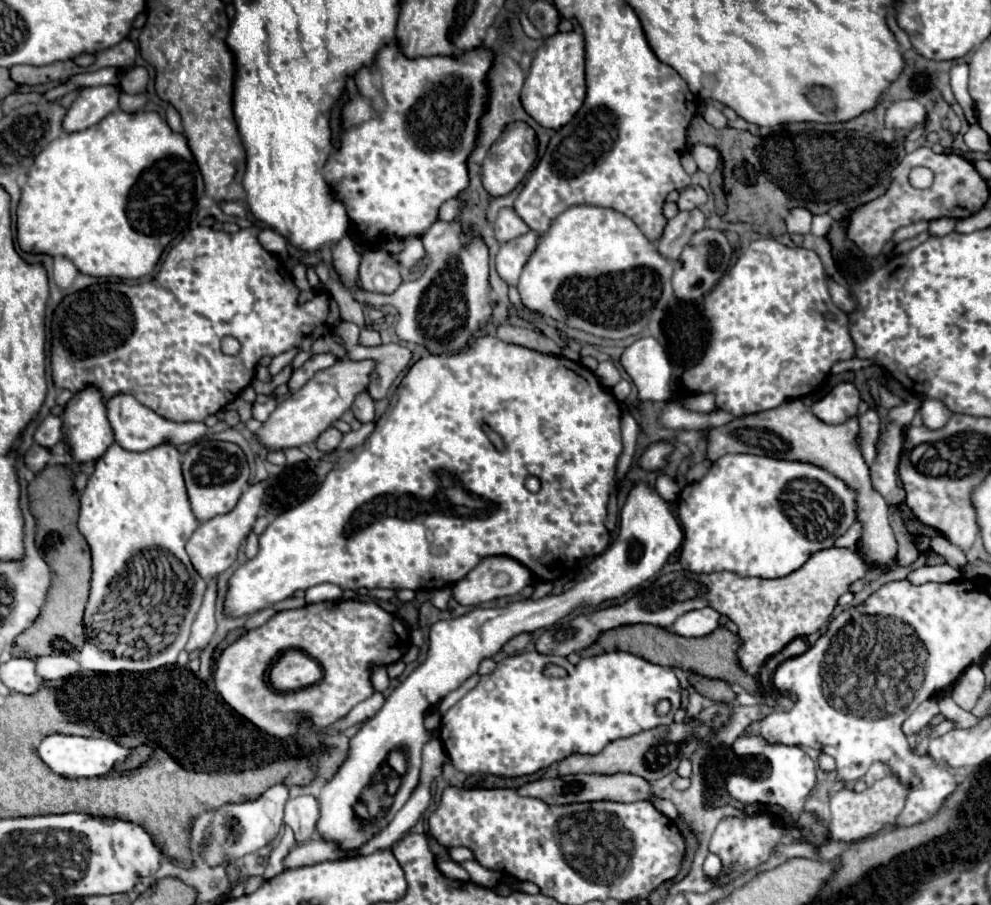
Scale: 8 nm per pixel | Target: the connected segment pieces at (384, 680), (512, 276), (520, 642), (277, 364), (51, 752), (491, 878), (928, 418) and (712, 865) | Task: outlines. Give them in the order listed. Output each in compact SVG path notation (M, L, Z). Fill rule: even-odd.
M377 664L377 666L371 666L371 684L377 692L384 692L389 684L390 679L387 673L387 666L383 664Z
M527 232L515 240L509 240L505 244L501 244L501 250L497 254L497 272L499 276L507 282L507 284L517 284L519 274L523 270L523 266L527 264L527 260L531 258L533 250L539 244L539 234L537 232Z
M519 634L519 636L515 636L515 638L511 638L505 646L503 646L503 652L507 652L507 654L517 654L517 652L523 652L529 644L533 642L533 636L531 634Z
M294 348L289 352L285 352L279 356L276 356L272 359L270 365L268 366L268 370L272 376L277 375L283 368L287 366L287 364L291 364L294 357L298 352L300 352L300 348Z
M53 734L47 736L41 746L39 746L39 756L41 760L55 772L55 774L65 774L65 776L103 776L117 762L123 762L129 756L129 748L119 746L113 740L101 740L101 738L81 738L81 736L63 736L63 734Z
M465 862L465 864L461 864L461 866L465 866L465 868L469 870L471 880L473 880L475 884L479 884L479 886L493 888L493 886L499 882L499 878L501 878L501 874L491 872L491 870L487 870L487 868L483 868L481 864L475 866L475 862Z
M927 398L927 400L923 400L921 416L923 416L923 424L927 428L937 430L937 428L945 426L945 422L951 418L951 412L949 412L949 408L941 400Z
M709 854L705 858L705 864L703 864L703 872L707 876L717 876L721 872L721 860L715 856L715 854Z

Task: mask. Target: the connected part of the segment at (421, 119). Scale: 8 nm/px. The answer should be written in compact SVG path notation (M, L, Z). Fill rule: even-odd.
M395 44L379 52L377 70L363 68L355 82L359 96L343 108L343 140L341 148L329 158L325 178L345 202L349 220L357 230L367 230L371 240L379 236L421 236L437 222L439 206L455 198L469 184L467 156L471 154L477 120L485 106L485 76L491 66L489 50L469 50L461 58L405 58ZM373 74L379 74L381 90L375 86Z

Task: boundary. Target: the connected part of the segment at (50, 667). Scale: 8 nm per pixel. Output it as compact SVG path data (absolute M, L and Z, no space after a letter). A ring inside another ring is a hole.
M41 656L37 658L37 674L41 674L47 680L57 680L73 676L81 670L81 664L73 660L71 656Z

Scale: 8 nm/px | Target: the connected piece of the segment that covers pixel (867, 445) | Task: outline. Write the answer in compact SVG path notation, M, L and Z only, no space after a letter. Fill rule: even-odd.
M867 410L865 414L859 416L859 426L861 426L861 438L863 438L863 458L867 462L867 466L871 466L875 462L875 440L879 438L881 434L881 428L879 428L879 416L875 410Z

